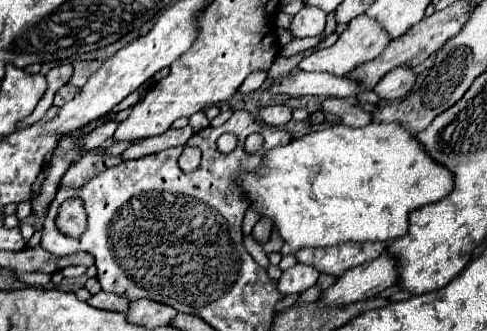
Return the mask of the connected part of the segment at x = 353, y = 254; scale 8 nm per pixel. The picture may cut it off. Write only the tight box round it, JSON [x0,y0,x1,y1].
[296,243,388,275]

